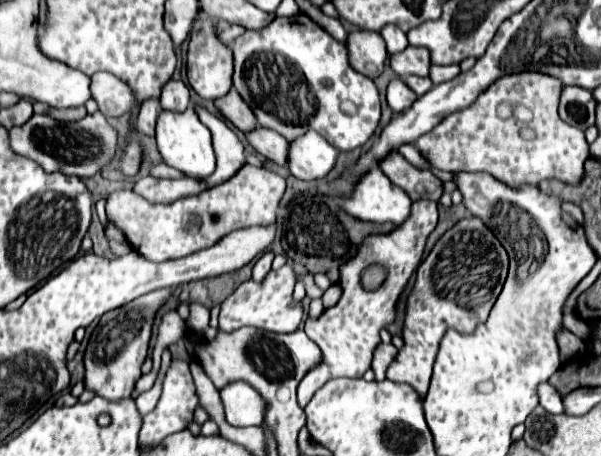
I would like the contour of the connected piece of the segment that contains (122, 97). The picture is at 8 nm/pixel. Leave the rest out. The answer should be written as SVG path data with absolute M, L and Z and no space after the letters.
M106 72L92 76L92 98L98 102L104 116L114 118L130 114L138 106L134 90L124 80Z

